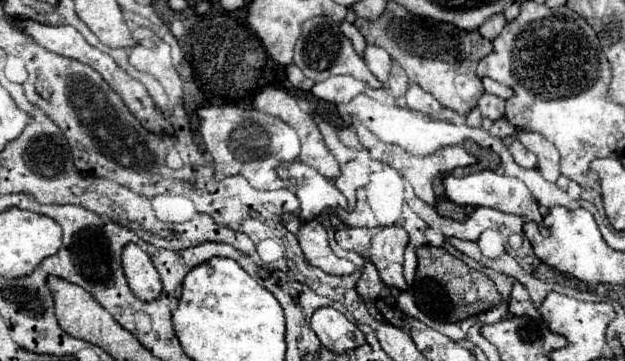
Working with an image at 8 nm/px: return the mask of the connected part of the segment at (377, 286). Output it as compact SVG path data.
M366 263L366 267L362 269L362 277L356 283L356 291L364 299L372 317L378 321L384 321L384 315L376 309L376 299L388 299L390 289L382 283L382 279L380 279L380 275L372 263Z

